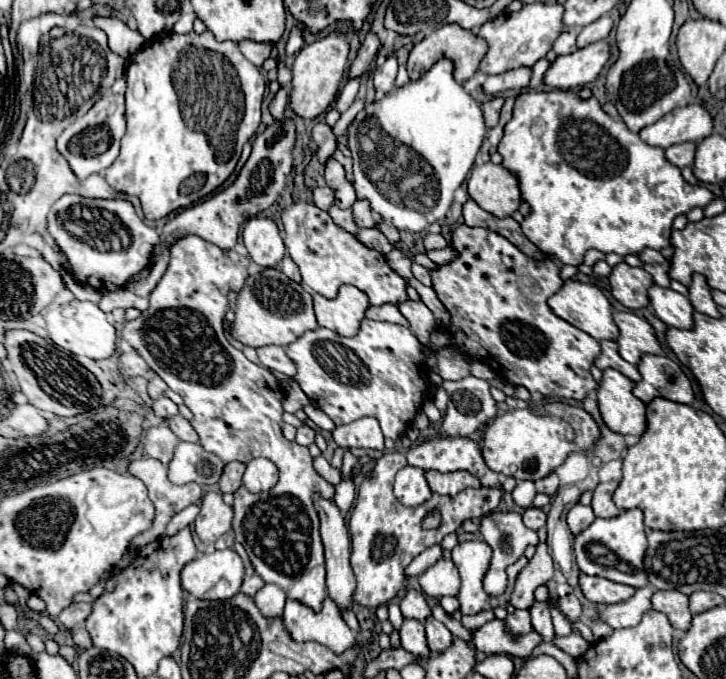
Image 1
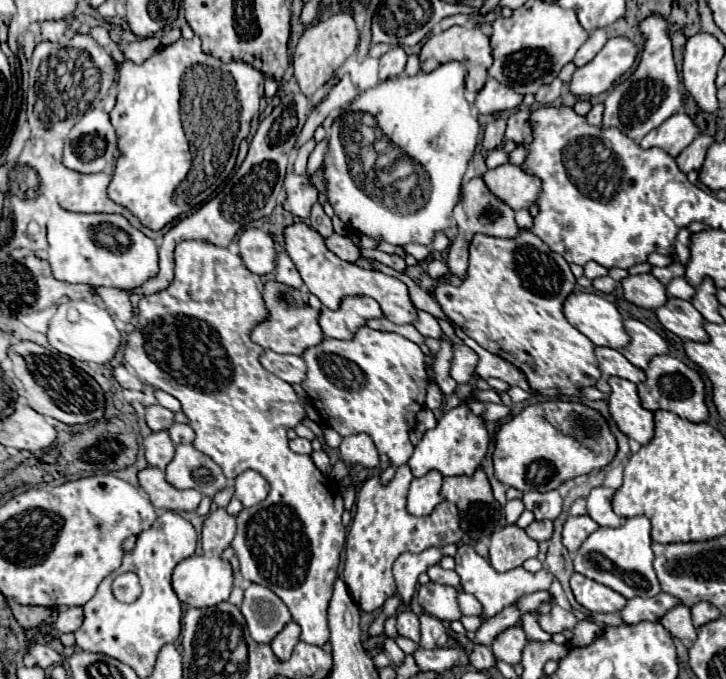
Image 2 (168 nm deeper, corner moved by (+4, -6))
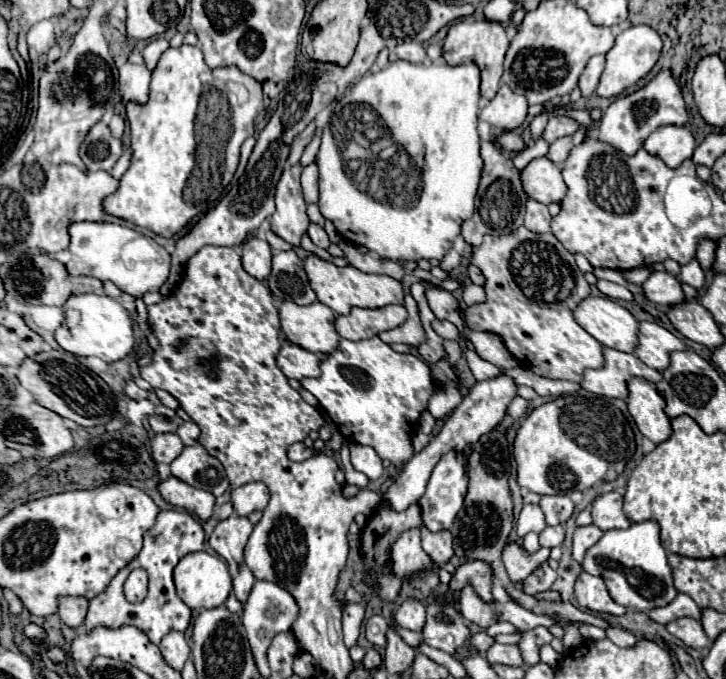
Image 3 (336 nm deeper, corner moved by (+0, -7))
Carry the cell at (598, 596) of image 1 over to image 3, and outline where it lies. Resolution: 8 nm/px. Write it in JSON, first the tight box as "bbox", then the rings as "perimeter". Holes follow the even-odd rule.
{"bbox":[576,571,626,615],"perimeter":[[[586,571],[578,575],[576,581],[576,599],[582,609],[590,609],[594,613],[610,613],[610,615],[624,615],[626,609],[614,603],[606,591],[606,585],[600,577],[594,577]]]}

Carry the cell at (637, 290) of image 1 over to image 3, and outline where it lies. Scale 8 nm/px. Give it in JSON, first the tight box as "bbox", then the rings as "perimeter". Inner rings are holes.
{"bbox":[642,271,686,305],"perimeter":[[[654,271],[648,277],[648,281],[642,283],[642,287],[646,297],[660,305],[678,305],[686,299],[682,291],[682,283],[668,271],[662,271],[662,273]]]}

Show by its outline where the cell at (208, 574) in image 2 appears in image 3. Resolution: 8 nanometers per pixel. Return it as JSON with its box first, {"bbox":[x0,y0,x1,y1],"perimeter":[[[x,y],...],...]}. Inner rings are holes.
{"bbox":[173,551,232,609],"perimeter":[[[196,551],[184,555],[178,565],[174,567],[173,580],[176,583],[176,593],[178,597],[190,607],[190,609],[212,609],[220,607],[226,599],[228,593],[232,591],[232,579],[228,573],[228,565],[224,559],[210,555],[206,551]]]}

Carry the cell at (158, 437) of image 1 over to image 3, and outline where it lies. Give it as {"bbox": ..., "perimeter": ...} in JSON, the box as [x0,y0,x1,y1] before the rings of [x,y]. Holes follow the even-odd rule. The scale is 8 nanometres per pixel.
{"bbox":[152,433,184,463],"perimeter":[[[164,433],[152,439],[152,457],[156,463],[172,463],[182,449],[184,445],[176,433]]]}

